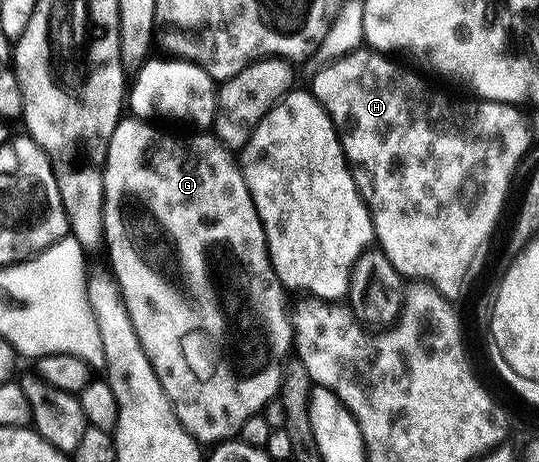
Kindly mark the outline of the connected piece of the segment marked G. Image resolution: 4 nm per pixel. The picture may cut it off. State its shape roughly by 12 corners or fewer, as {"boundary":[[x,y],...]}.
{"boundary":[[120,118],[105,255],[200,444],[292,316],[232,148]]}

